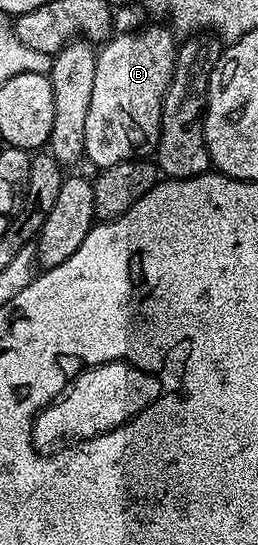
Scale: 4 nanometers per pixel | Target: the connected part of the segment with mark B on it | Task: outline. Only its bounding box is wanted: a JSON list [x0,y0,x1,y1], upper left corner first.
[84,25,178,169]

